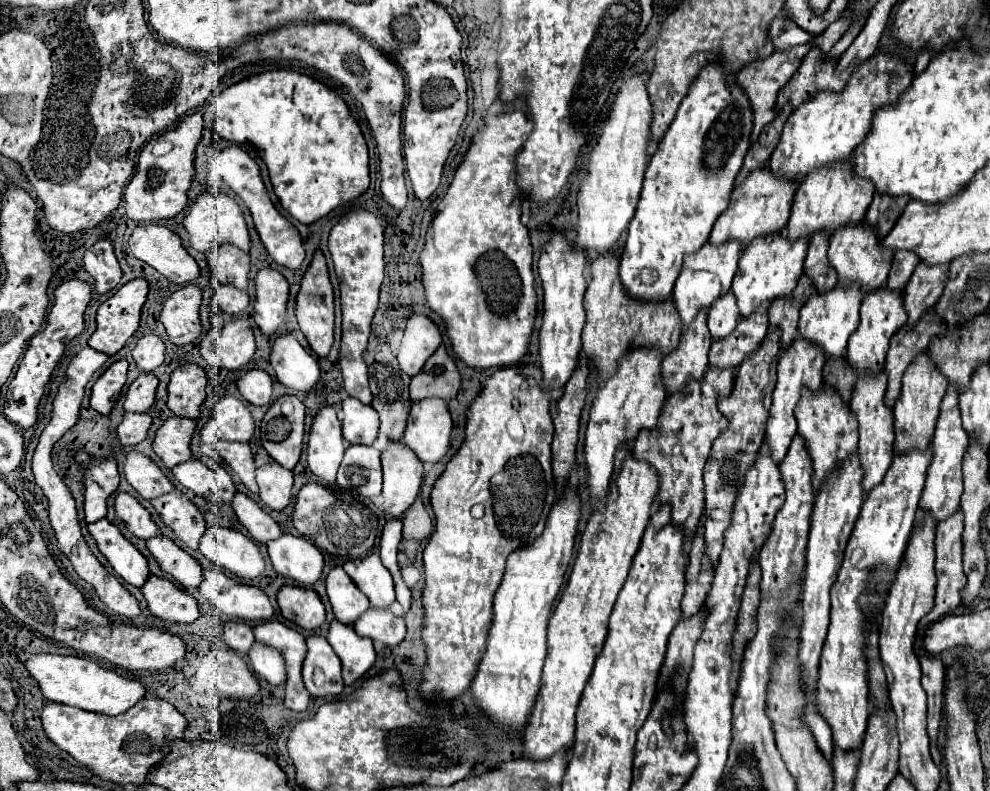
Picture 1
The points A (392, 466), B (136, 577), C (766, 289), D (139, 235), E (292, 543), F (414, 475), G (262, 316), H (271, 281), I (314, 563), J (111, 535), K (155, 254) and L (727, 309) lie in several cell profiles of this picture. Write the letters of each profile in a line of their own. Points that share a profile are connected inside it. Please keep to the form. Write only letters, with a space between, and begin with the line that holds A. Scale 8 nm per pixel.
A F
B J
C
D K
E I
G H
L

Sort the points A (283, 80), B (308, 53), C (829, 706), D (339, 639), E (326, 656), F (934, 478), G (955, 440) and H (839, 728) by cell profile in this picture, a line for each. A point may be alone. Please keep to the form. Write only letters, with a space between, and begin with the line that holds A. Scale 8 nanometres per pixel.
A
B
C H
D
E
F G

